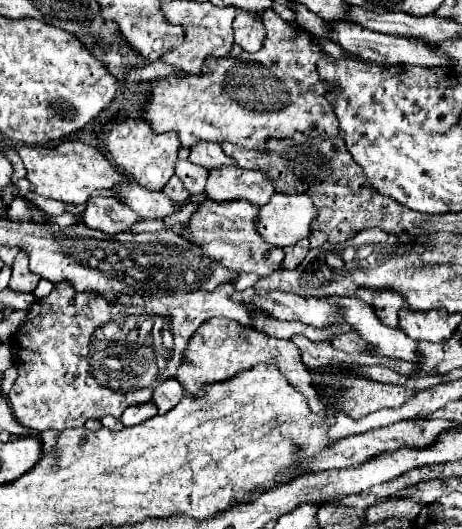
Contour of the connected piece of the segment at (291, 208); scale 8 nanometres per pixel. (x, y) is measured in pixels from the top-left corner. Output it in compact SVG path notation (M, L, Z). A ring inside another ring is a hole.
M274 193L270 203L260 207L256 227L266 243L272 243L274 247L288 247L310 235L310 223L314 217L316 207L310 195Z

